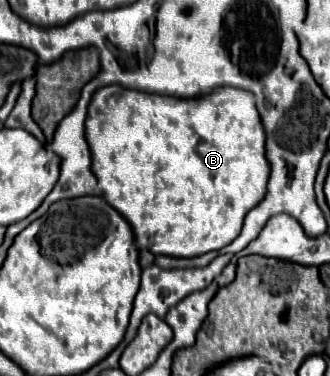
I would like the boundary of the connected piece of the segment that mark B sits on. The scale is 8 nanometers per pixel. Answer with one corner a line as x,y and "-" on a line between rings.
118,84
104,86
94,94
94,100
90,102
88,118
86,118
86,136
92,150
92,172
98,178
104,198
130,222
136,236
136,244
140,248
148,248
154,254
192,258
192,256
200,256
200,254
228,246
240,234
244,216
266,196
266,182
270,176
270,162
266,158
266,132
264,132
260,114
256,110
254,94
248,90
222,86
222,88
208,90
198,98
176,98
176,96
160,96
160,94
130,90

